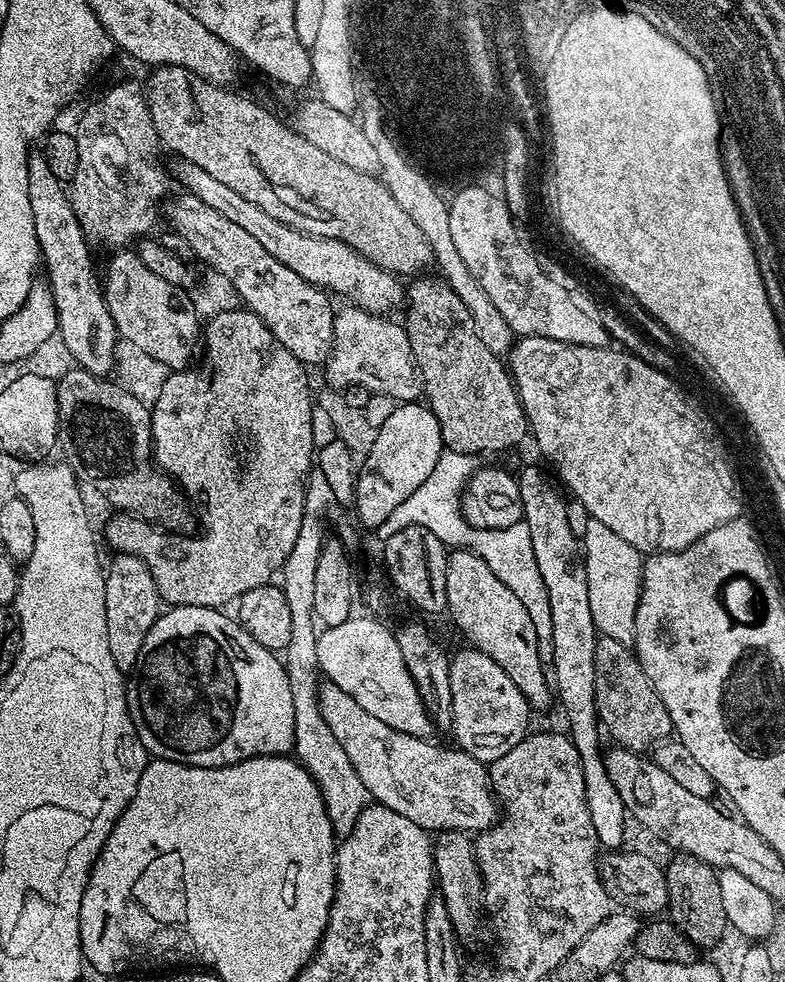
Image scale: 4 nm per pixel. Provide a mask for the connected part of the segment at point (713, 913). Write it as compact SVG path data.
M683 854L673 855L673 860L666 864L664 877L668 883L668 906L666 909L667 919L672 921L697 949L712 948L724 936L724 931L729 931L730 925L726 918L726 910L722 907L722 886L718 886L717 869L712 868L706 862L702 862L693 856Z

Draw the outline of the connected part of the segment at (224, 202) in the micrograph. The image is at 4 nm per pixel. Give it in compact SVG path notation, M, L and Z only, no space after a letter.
M179 158L173 159L170 164L170 176L173 181L181 184L181 189L187 190L191 195L202 198L206 206L214 206L218 214L230 218L242 230L247 230L251 236L266 249L266 254L274 254L282 266L290 266L298 278L306 278L306 282L315 284L316 287L327 290L329 293L337 292L340 296L352 296L351 303L355 307L374 312L377 314L388 314L391 308L401 307L406 296L406 288L393 273L380 268L374 262L362 258L346 242L338 242L334 238L322 238L321 236L308 236L305 232L294 230L278 218L270 218L266 210L254 206L254 202L246 202L242 194L230 190L230 186L218 182L211 174L206 174L202 166L194 166L189 160Z

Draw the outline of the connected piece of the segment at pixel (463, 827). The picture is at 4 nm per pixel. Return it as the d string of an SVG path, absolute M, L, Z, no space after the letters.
M330 682L319 685L320 709L322 718L326 718L326 726L334 733L334 738L346 750L346 756L350 758L350 764L354 770L358 770L358 778L362 778L362 786L366 786L369 797L375 803L386 806L398 814L410 818L417 826L422 826L429 834L445 832L467 832L479 834L492 827L498 819L498 801L488 782L488 768L482 761L478 761L470 754L457 746L451 748L439 748L431 744L431 739L423 736L411 736L394 730L394 726L386 726L374 714L362 710L346 690L338 690Z

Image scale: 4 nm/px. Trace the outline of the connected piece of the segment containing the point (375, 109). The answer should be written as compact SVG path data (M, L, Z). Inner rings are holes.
M368 96L364 100L363 97L362 112L363 108L362 127L368 133L370 142L374 142L374 151L378 153L379 179L383 180L390 190L390 194L394 194L398 206L402 206L402 210L406 210L406 214L410 214L410 219L418 225L418 230L422 230L422 238L426 238L426 242L430 242L435 267L437 269L440 267L439 275L447 280L450 287L458 294L458 298L462 298L466 310L470 310L470 318L474 318L474 330L478 330L478 338L482 338L486 350L490 350L498 357L507 357L511 353L514 343L513 330L506 322L506 318L502 318L502 314L498 314L498 306L494 306L494 302L490 302L486 290L482 290L482 286L478 286L478 278L474 278L474 274L470 274L466 262L462 262L462 257L454 247L454 237L450 234L449 201L443 200L436 193L435 186L419 172L420 168L410 159L409 153L404 148L400 149L396 145L395 138L384 129L384 112L380 109L379 98Z

